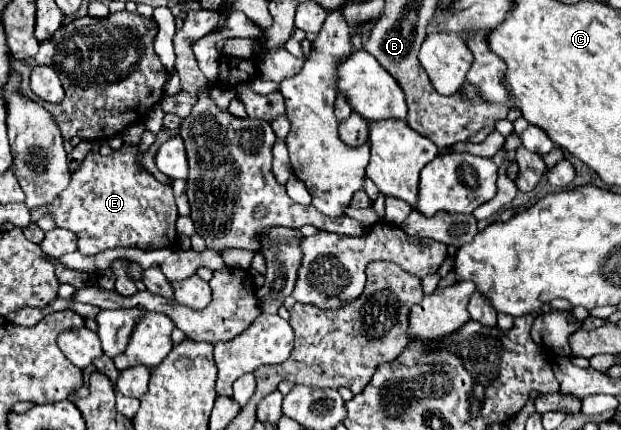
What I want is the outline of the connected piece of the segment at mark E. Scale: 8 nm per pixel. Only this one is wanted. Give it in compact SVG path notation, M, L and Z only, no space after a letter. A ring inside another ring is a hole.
M123 145L121 149L113 151L109 157L103 157L99 153L89 153L77 171L71 175L69 187L55 197L51 203L41 205L31 209L31 221L37 223L41 217L53 217L55 225L61 229L73 231L77 239L77 247L81 255L97 255L107 249L117 249L117 247L135 247L143 251L153 251L153 249L167 249L177 243L177 203L173 195L173 185L171 183L161 183L157 181L145 167L139 165L139 145Z

